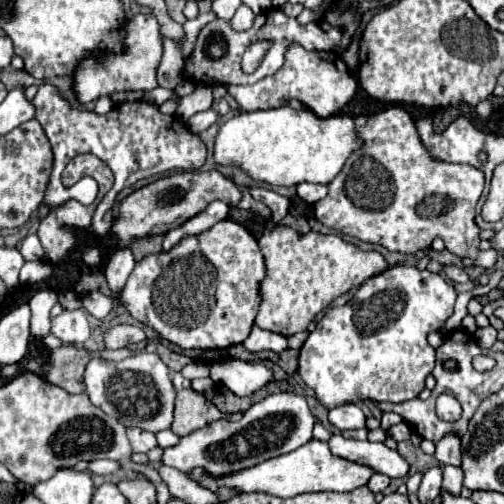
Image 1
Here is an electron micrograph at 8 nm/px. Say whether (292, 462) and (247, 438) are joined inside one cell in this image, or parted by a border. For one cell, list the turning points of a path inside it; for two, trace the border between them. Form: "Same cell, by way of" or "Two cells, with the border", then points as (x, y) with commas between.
Two cells, with the border (231, 475), (234, 475), (234, 472), (253, 468), (256, 464), (264, 462), (264, 460), (297, 450), (300, 446), (313, 439)

